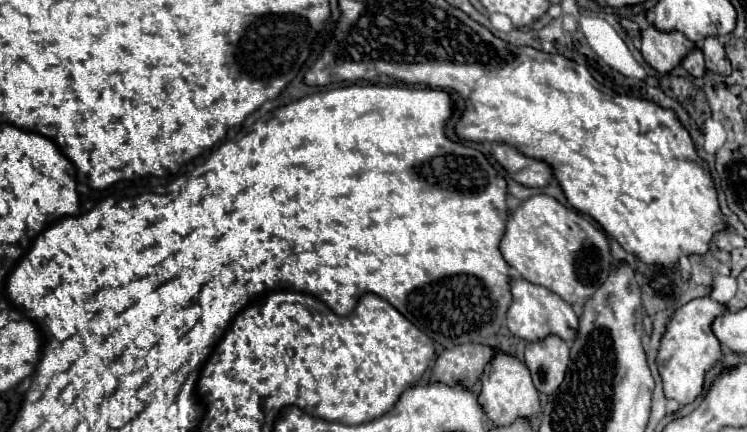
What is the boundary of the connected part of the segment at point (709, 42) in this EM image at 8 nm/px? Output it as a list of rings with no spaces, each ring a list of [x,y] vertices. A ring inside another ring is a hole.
[[[715,36],[705,38],[701,50],[705,54],[705,66],[707,66],[707,70],[717,72],[717,74],[731,74],[731,64],[729,64],[729,60],[725,56],[725,48],[719,42],[719,38],[715,38]]]

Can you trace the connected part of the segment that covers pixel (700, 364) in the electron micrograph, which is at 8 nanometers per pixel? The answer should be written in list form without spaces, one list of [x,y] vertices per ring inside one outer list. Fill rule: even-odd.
[[[705,296],[691,300],[671,316],[667,332],[661,338],[661,348],[657,356],[659,374],[663,378],[667,398],[675,398],[679,404],[689,404],[703,392],[705,372],[715,364],[719,364],[723,358],[723,348],[719,340],[715,340],[715,334],[711,332],[711,320],[715,320],[715,316],[721,316],[723,312],[727,312],[725,304]]]

